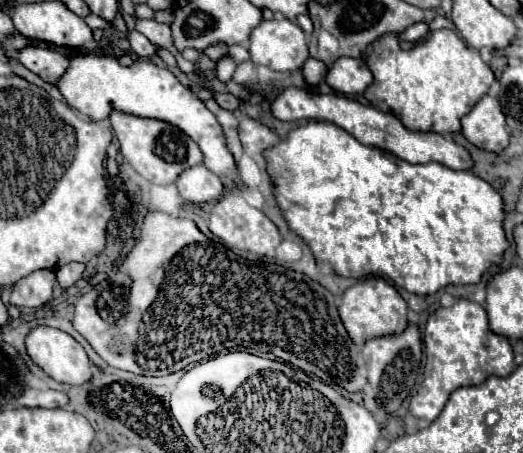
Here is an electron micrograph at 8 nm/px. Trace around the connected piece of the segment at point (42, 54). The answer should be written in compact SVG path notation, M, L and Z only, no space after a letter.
M29 46L19 52L19 62L31 72L35 72L41 80L55 84L69 66L69 56L63 56L51 48Z

